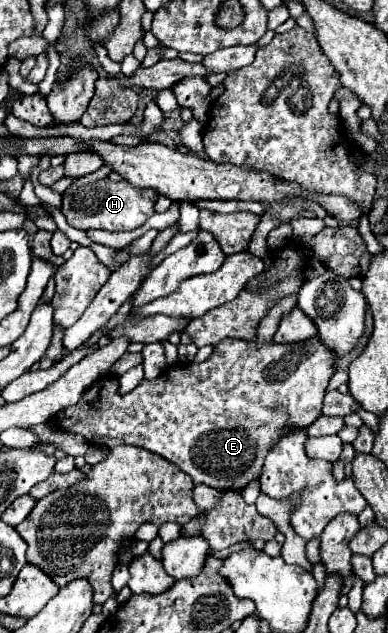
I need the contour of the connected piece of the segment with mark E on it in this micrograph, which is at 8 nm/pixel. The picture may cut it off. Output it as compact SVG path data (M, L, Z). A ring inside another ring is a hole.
M316 335L312 339L306 339L306 341L300 341L300 343L284 343L284 345L276 345L272 343L270 347L246 347L240 339L222 339L218 345L214 345L214 351L212 355L202 361L202 363L174 363L172 367L168 367L160 377L156 379L142 379L130 393L118 393L120 389L120 377L116 375L106 375L102 379L98 379L96 383L92 383L80 397L80 401L72 407L66 407L62 411L58 411L56 415L52 415L50 419L56 423L56 427L60 431L70 431L70 433L82 433L86 437L88 443L92 445L106 445L106 447L116 447L116 445L136 445L136 447L142 447L146 451L152 451L152 453L158 453L162 455L164 459L168 459L170 463L174 463L178 469L182 469L186 475L192 477L192 481L198 485L198 483L204 483L208 487L214 487L214 489L224 489L224 487L234 487L234 489L242 489L246 483L250 483L254 477L260 475L260 469L262 469L262 459L266 457L266 451L270 451L270 447L278 441L278 435L282 435L280 431L284 427L296 427L296 419L290 421L288 413L292 413L294 417L298 415L298 427L308 427L310 423L314 423L314 419L318 419L320 415L320 409L322 409L322 399L324 399L324 393L326 393L326 387L328 387L328 381L330 377L336 373L336 361L334 361L334 351Z

